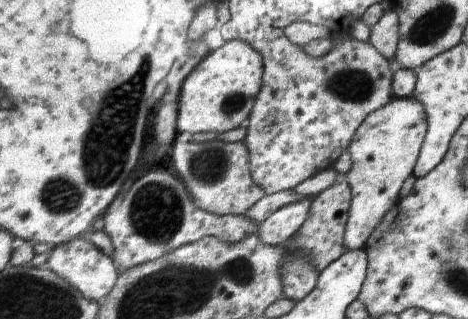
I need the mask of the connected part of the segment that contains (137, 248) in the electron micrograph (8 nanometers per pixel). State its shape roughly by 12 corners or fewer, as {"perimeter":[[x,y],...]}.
{"perimeter":[[164,169],[105,212],[118,275],[202,237],[260,225],[196,207]]}

